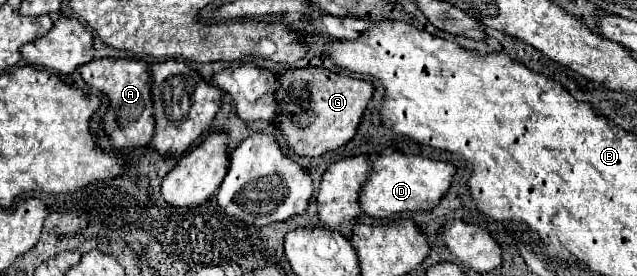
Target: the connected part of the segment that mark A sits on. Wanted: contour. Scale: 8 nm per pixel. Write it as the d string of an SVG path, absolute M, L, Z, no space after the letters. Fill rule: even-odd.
M99 58L81 66L83 80L109 96L109 108L103 118L103 130L121 152L133 146L145 146L155 132L153 102L151 102L151 72L143 60L133 58Z

